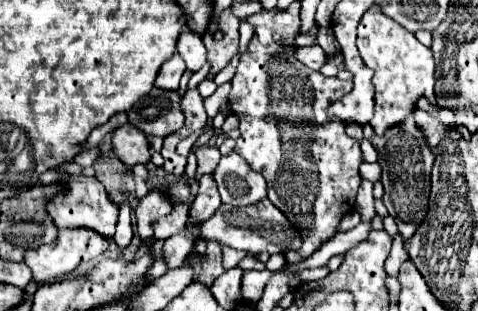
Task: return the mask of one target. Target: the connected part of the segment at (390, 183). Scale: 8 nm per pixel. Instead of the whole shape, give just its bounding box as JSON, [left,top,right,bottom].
[363,123,435,239]

